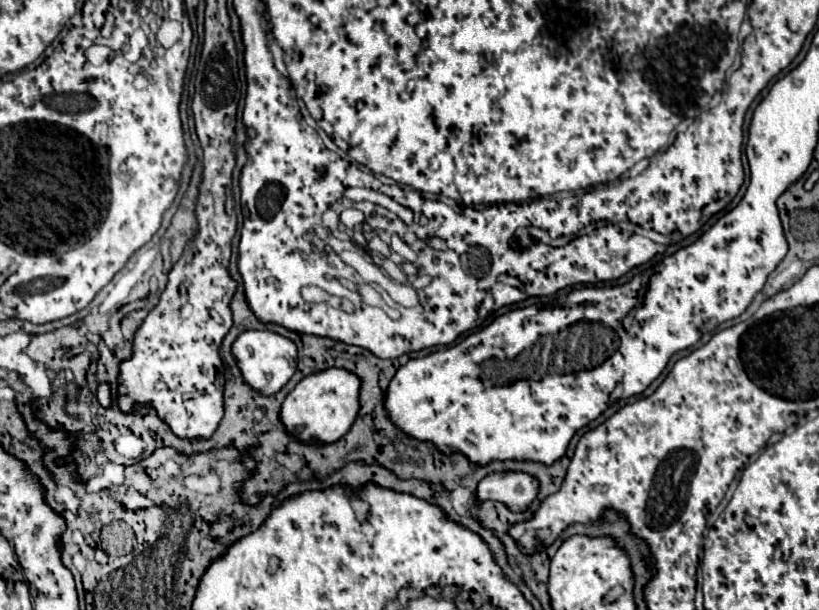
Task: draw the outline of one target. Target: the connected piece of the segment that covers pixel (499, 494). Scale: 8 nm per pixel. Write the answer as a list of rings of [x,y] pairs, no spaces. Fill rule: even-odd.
[[[499,471],[487,475],[477,486],[477,504],[486,499],[503,503],[515,513],[527,511],[539,493],[539,481],[523,471]]]

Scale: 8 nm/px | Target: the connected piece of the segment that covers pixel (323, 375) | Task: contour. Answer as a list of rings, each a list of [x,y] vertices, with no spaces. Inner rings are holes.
[[[339,367],[323,369],[319,373],[313,373],[311,377],[303,377],[303,381],[295,385],[295,389],[283,401],[281,421],[285,423],[287,431],[295,433],[301,441],[333,443],[351,429],[361,407],[359,391],[361,391],[361,381],[355,373]]]

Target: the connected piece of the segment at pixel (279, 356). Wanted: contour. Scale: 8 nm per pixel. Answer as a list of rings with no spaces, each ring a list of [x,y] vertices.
[[[247,331],[233,343],[233,355],[245,377],[245,383],[263,395],[277,393],[297,369],[297,345],[273,331]]]

